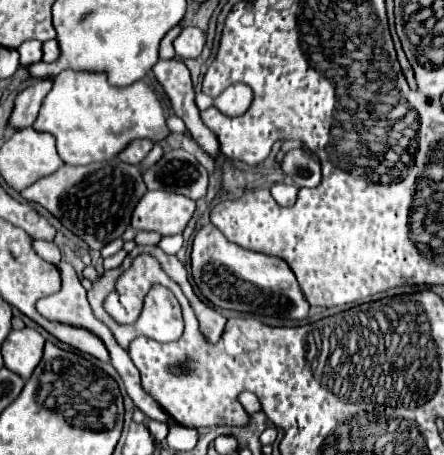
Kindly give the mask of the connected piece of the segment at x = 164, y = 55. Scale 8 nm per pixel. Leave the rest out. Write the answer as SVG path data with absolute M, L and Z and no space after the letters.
M176 25L176 27L172 27L172 29L164 35L164 39L160 42L160 59L169 60L176 57L174 47L172 47L172 41L178 37L178 33L180 33L180 27Z

